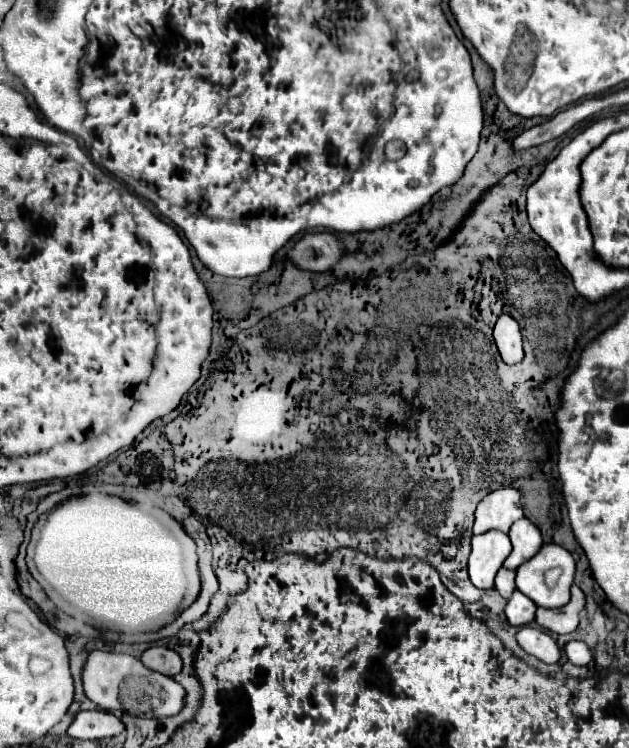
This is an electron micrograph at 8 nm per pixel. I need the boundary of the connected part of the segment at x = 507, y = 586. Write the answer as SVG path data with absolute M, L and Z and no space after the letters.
M501 568L497 572L497 578L495 578L495 588L497 592L503 596L503 598L511 598L511 594L517 590L515 586L515 572L513 570L507 570L507 568Z

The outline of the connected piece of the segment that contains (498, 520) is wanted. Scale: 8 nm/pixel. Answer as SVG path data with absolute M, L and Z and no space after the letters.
M499 488L487 494L475 512L473 534L483 534L489 530L509 532L511 524L523 518L521 494L515 488Z

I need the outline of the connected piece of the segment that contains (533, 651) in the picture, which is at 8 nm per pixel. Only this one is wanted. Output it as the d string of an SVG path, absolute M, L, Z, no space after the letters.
M521 628L517 634L517 642L527 654L539 658L545 664L557 664L561 660L561 648L557 646L557 642L537 628Z

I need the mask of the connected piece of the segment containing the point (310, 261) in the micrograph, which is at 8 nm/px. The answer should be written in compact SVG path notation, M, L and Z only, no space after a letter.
M307 234L289 252L289 258L303 270L323 272L337 262L341 252L343 246L333 234Z

